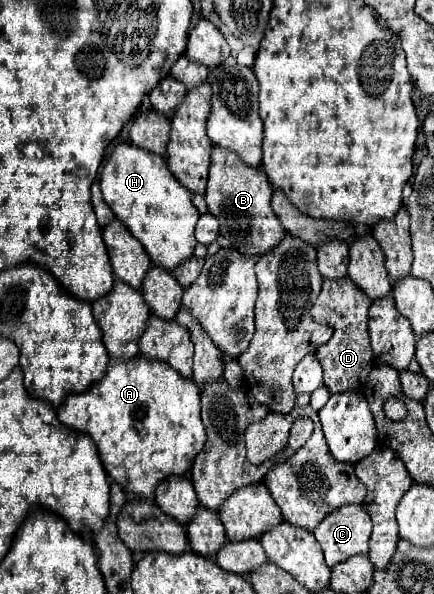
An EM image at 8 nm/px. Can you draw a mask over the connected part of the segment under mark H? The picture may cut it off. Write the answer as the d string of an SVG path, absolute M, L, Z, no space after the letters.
M127 142L119 144L103 166L99 182L105 204L113 210L115 218L121 220L143 244L155 266L173 272L177 264L193 256L197 244L195 224L199 220L199 212L191 202L193 194L175 180L163 156L135 148Z

